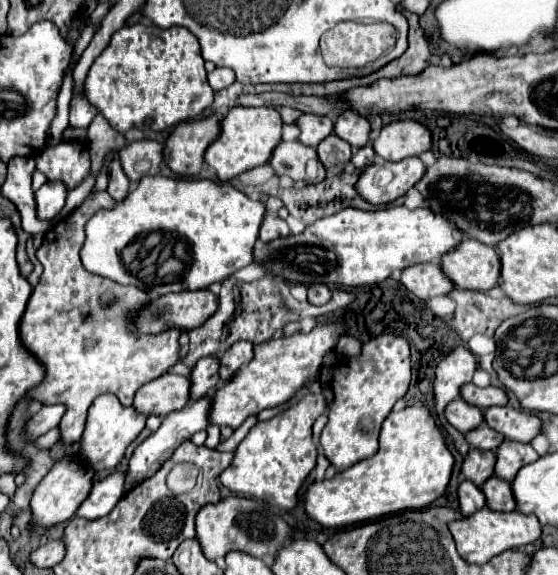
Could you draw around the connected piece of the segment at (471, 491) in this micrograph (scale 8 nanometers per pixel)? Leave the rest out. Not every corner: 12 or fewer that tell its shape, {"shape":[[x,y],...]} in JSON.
{"shape":[[459,485],[461,513],[483,509],[485,493],[477,485]]}

